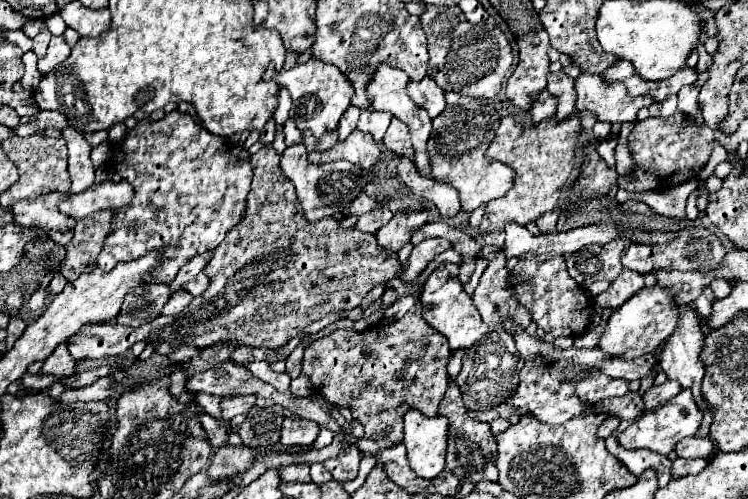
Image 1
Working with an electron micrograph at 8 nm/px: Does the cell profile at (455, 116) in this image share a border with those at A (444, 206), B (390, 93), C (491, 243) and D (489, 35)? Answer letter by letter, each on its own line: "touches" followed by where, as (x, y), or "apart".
A: touches (452, 187)
B: touches (427, 151)
C: touches (499, 161)
D: touches (482, 98)

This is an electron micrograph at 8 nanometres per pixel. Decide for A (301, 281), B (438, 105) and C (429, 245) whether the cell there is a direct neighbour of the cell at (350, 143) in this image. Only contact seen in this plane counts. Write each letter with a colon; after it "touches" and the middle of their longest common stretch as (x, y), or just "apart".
A: apart
B: apart
C: apart

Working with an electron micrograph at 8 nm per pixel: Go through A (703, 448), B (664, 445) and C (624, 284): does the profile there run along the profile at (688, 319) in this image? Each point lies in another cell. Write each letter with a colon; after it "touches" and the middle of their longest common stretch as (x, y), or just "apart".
A: touches (702, 436)
B: touches (697, 406)
C: apart

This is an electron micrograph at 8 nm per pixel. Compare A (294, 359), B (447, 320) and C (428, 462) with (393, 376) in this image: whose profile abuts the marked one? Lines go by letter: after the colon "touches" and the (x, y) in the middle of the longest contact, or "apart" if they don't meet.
A: touches (302, 358)
B: touches (435, 329)
C: touches (420, 413)

